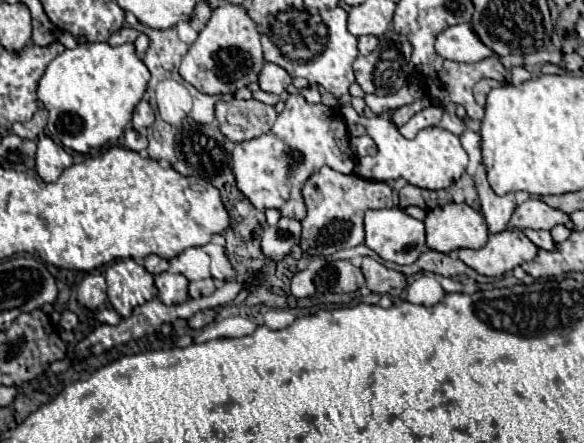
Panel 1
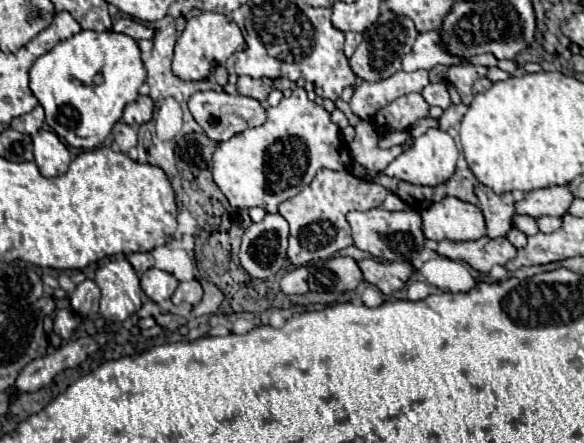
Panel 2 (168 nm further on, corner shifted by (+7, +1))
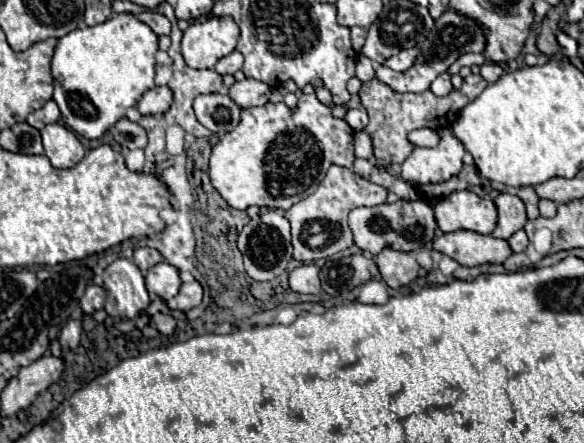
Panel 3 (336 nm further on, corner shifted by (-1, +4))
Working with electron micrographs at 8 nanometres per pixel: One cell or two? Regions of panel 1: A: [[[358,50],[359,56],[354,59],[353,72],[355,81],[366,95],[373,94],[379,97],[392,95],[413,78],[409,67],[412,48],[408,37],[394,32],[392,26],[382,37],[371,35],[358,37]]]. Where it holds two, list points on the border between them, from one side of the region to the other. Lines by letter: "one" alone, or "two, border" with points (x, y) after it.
A: two, border (379, 37), (378, 45), (373, 50), (367, 54), (359, 55)

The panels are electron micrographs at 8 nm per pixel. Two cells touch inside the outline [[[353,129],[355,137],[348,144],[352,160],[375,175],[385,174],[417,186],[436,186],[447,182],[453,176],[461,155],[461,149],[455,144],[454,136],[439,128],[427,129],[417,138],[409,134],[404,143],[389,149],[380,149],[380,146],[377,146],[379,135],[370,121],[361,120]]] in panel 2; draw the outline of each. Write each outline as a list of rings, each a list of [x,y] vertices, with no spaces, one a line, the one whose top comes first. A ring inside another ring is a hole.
[[[361,120],[353,129],[355,129],[355,137],[348,144],[351,158],[375,175],[381,174],[398,155],[413,146],[414,137],[409,134],[404,143],[389,149],[380,149],[380,146],[377,146],[379,135],[370,121]]]
[[[431,128],[414,138],[413,146],[398,155],[381,174],[417,186],[442,185],[453,176],[460,155],[461,149],[455,144],[453,135],[439,128]]]

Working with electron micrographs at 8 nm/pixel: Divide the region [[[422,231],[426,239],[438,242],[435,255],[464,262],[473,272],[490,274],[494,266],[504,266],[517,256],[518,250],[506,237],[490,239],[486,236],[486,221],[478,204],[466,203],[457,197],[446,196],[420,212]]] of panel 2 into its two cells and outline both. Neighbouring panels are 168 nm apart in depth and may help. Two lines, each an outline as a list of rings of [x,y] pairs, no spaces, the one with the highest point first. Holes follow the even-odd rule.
[[[446,196],[420,212],[426,239],[475,241],[486,236],[486,221],[478,204]]]
[[[487,236],[475,241],[438,242],[435,255],[464,262],[473,272],[490,274],[494,266],[504,266],[517,256],[518,250],[506,237],[490,239]]]

